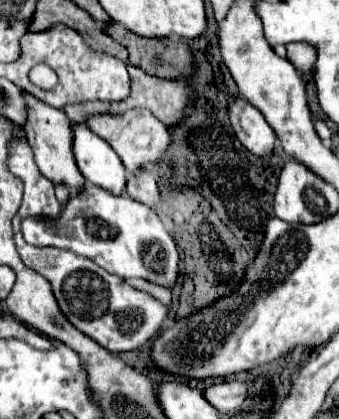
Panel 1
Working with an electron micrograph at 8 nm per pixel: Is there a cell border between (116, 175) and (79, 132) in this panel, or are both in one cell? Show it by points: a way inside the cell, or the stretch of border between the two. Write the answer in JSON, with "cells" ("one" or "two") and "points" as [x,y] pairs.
{"cells":"one","points":[[97,156]]}

